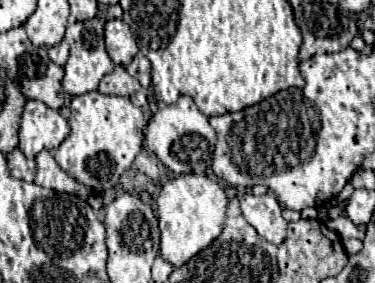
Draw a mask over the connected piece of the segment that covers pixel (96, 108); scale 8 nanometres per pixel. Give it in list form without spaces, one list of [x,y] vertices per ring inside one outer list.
[[[93,91],[71,99],[69,125],[69,137],[57,149],[51,149],[53,159],[81,185],[95,191],[107,191],[119,183],[121,173],[131,167],[133,159],[141,151],[143,127],[147,121],[143,111],[135,107],[129,97],[111,97]]]

